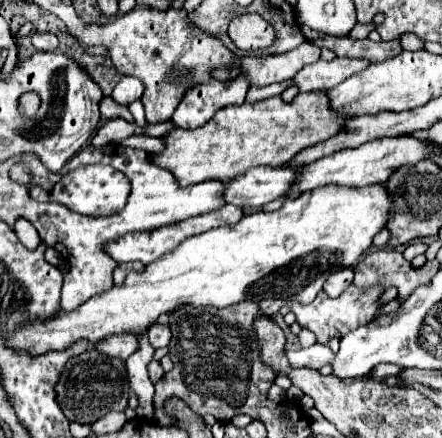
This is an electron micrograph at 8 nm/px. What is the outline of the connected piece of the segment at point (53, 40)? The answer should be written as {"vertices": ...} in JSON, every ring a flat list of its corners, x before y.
{"vertices":[[36,33,32,37,32,45,38,51,56,51,58,49,58,37,54,33]]}

